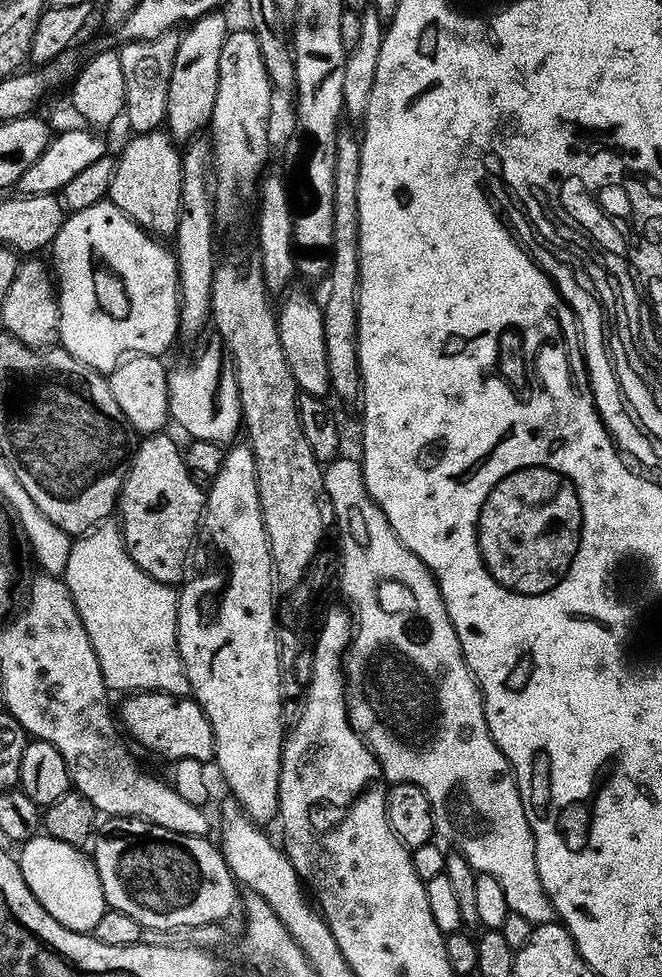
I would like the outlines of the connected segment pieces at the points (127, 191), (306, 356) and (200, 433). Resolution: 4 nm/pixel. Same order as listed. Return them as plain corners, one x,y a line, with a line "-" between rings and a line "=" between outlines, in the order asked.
167,131
142,132
115,157
116,169
108,187
107,199
122,210
138,227
156,238
171,237
180,217
182,194
182,159
177,145
=
289,291
284,305
278,308
276,329
282,354
290,366
297,389
305,396
324,398
331,389
330,374
327,372
326,342
323,334
323,314
319,303
315,304
304,292
=
212,338
201,350
196,365
174,380
174,387
170,392
170,416
189,432
192,440
225,442
236,431
241,431
238,382
226,359
226,349
219,339

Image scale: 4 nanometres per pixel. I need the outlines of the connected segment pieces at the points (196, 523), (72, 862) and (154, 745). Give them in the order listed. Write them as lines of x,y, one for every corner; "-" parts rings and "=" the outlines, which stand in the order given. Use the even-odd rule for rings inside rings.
148,434
143,437
140,449
133,451
130,463
126,468
126,475
120,485
118,497
118,516
120,524
118,531
124,540
124,548
138,567
150,574
158,582
169,586
181,583
180,575
184,572
184,551
192,544
192,531
199,529
204,514
205,489
199,488
197,477
188,471
182,448
179,448
170,437
165,434
=
37,834
31,840
23,841
21,852
18,852
18,863
22,870
22,878
26,886
38,898
38,902
52,917
62,926
66,926
72,932
91,933
95,929
98,918
106,910
104,895
102,894
102,882
96,873
96,866
87,855
84,856
79,847
56,840
47,834
=
141,692
125,695
118,708
118,720
123,731
144,748
165,756
168,762
182,758
211,761
216,755
214,730
195,699
171,696
169,692

